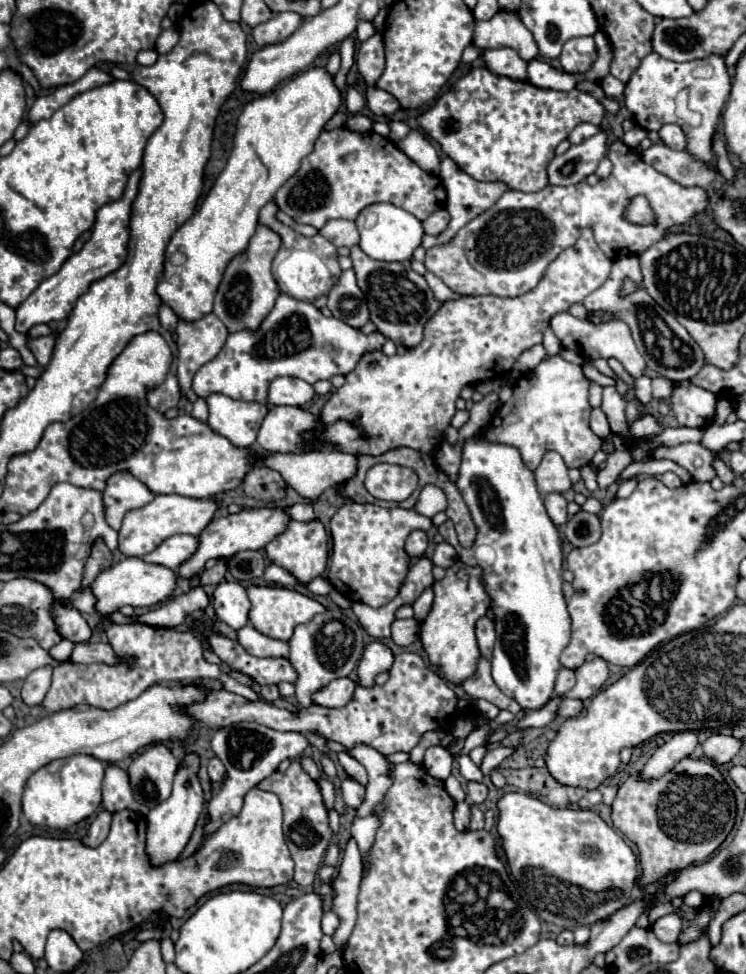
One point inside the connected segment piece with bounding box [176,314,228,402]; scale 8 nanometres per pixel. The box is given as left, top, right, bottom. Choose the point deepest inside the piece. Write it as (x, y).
(198, 342)

